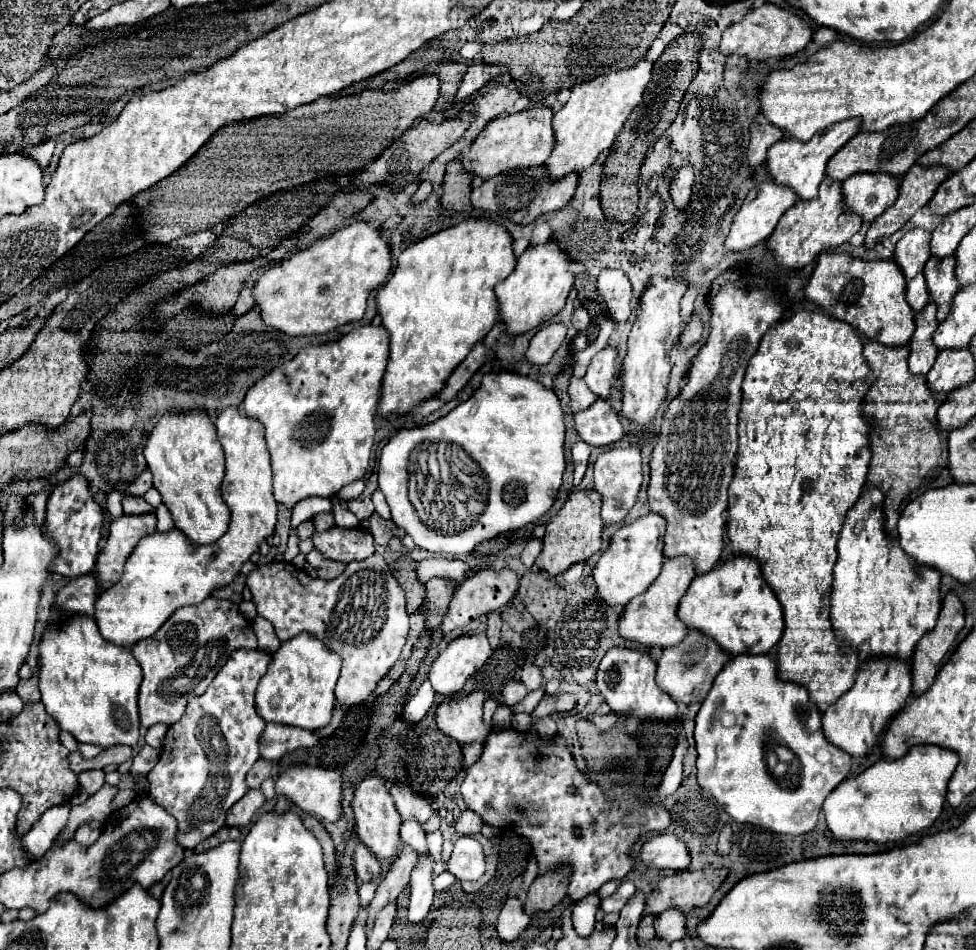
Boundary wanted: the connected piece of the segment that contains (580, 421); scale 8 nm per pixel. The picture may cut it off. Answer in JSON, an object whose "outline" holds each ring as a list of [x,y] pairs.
{"outline":[[[597,399],[587,409],[575,413],[575,427],[579,437],[591,447],[605,447],[623,437],[617,411],[605,399]]]}

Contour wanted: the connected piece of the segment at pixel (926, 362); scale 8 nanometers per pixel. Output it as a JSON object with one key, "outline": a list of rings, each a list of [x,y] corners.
{"outline":[[[927,303],[923,311],[915,313],[915,333],[909,341],[909,371],[913,375],[927,375],[935,363],[939,349],[933,345],[933,331],[937,329],[935,305]]]}

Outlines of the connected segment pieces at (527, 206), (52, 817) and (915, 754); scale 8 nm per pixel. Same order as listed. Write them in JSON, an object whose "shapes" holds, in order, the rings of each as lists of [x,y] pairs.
{"shapes":[[[[545,165],[525,167],[525,169],[515,169],[509,173],[499,173],[483,181],[483,185],[473,189],[471,203],[473,207],[493,211],[505,219],[511,219],[513,223],[529,225],[533,219],[537,219],[543,213],[563,209],[569,203],[569,199],[575,195],[577,183],[579,183],[579,173],[569,173],[561,179],[551,179]]],[[[65,803],[65,805],[57,805],[49,811],[45,811],[43,817],[33,825],[33,829],[23,835],[25,849],[29,849],[29,853],[33,853],[33,859],[43,855],[49,849],[49,845],[53,845],[57,835],[67,825],[69,809],[71,809],[69,803]]],[[[917,745],[901,759],[881,759],[863,773],[839,783],[825,799],[823,813],[827,827],[835,839],[841,841],[873,841],[873,843],[901,843],[909,835],[929,829],[941,815],[947,785],[959,765],[959,755],[939,745]]]]}

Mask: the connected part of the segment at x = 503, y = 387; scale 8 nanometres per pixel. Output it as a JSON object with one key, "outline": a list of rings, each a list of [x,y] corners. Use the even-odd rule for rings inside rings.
{"outline":[[[499,371],[499,373],[487,373],[481,379],[481,387],[463,403],[459,403],[455,409],[451,409],[445,417],[423,425],[423,427],[413,427],[413,429],[401,429],[397,435],[393,435],[387,445],[381,451],[381,459],[379,459],[379,489],[383,491],[389,507],[391,507],[391,517],[397,523],[397,527],[401,527],[407,535],[413,537],[415,545],[429,551],[429,553],[449,553],[449,555],[461,555],[461,553],[469,553],[473,551],[481,541],[493,539],[499,533],[511,531],[511,529],[521,529],[529,523],[535,523],[555,501],[555,495],[561,487],[561,477],[565,471],[565,449],[563,449],[563,439],[565,439],[565,423],[563,423],[563,411],[561,411],[561,401],[559,397],[551,391],[545,389],[541,383],[517,375],[517,373],[507,373],[507,371]],[[409,465],[417,465],[417,477],[413,477],[413,473],[409,473]],[[409,477],[413,477],[413,485],[417,485],[417,481],[421,481],[421,497],[425,497],[425,509],[421,509],[421,513],[417,513],[417,505],[413,505],[413,501],[409,501]],[[441,481],[453,481],[453,493],[457,493],[457,497],[449,497],[449,493],[445,493],[445,501],[449,501],[449,509],[457,509],[457,505],[461,505],[461,509],[465,509],[465,517],[457,517],[457,513],[453,513],[453,517],[445,517],[445,513],[433,513],[433,505],[437,505],[437,501],[441,501]]]}

